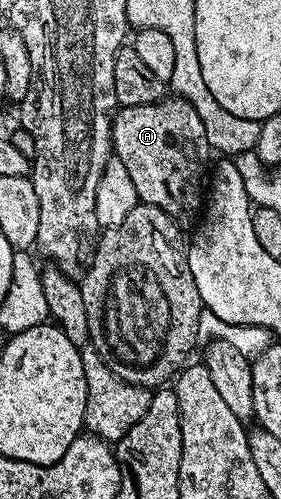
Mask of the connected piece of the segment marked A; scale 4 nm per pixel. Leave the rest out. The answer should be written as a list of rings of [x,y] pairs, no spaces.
[[[163,97],[152,105],[118,107],[110,124],[110,145],[116,158],[128,165],[128,173],[132,176],[132,185],[136,185],[139,200],[156,205],[156,209],[164,209],[164,213],[171,215],[179,227],[186,229],[190,222],[193,224],[199,218],[204,207],[204,180],[208,175],[212,148],[208,133],[204,133],[204,121],[200,121],[200,113],[196,113],[194,106],[186,99],[170,98]]]

